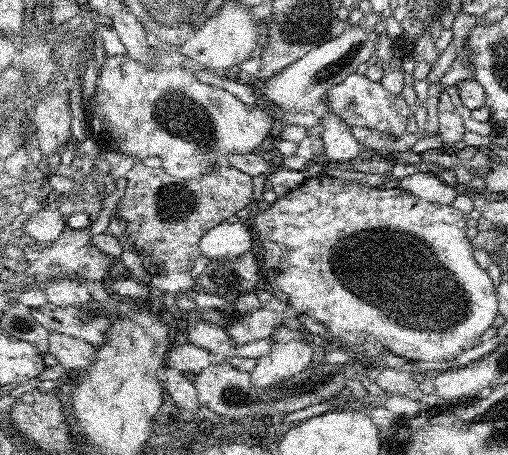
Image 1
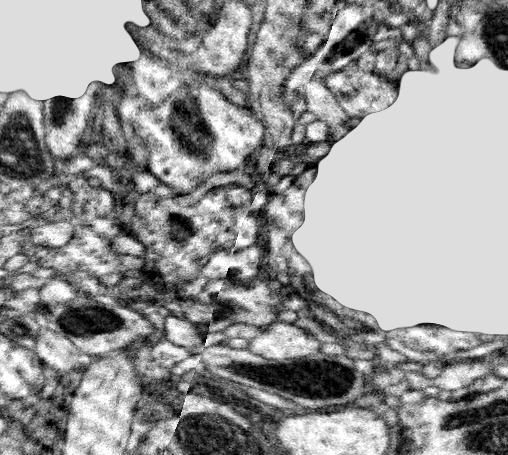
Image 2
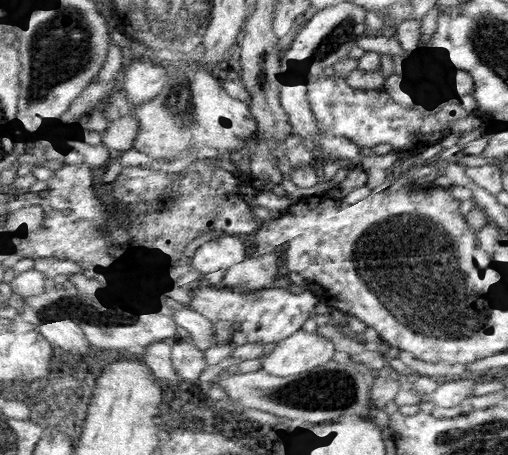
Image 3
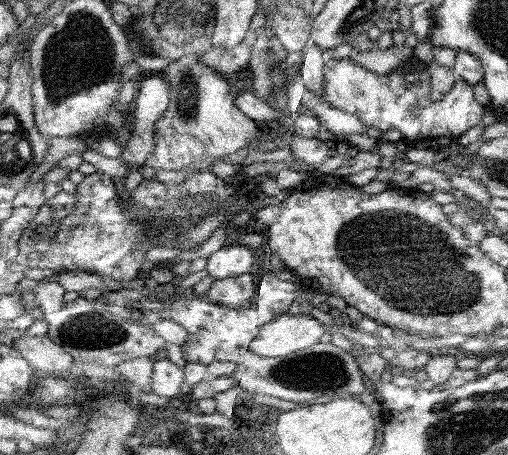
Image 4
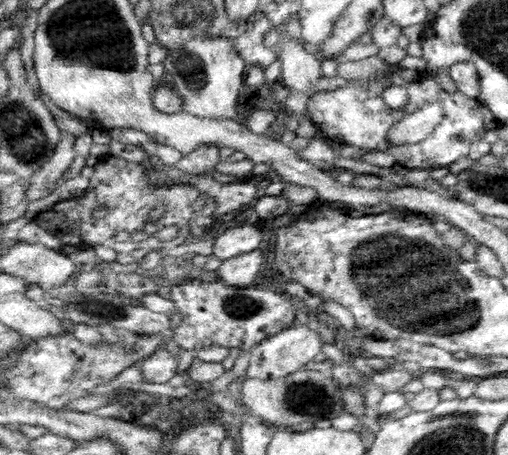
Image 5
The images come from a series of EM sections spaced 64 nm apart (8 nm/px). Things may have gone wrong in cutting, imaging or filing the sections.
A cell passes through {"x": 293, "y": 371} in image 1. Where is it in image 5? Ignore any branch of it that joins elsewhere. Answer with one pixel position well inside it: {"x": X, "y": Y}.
{"x": 288, "y": 353}

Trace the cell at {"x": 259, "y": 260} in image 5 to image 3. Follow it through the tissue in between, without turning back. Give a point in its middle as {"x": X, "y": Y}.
{"x": 256, "y": 273}

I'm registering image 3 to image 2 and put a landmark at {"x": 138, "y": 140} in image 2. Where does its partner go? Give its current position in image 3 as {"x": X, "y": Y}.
{"x": 119, "y": 121}

